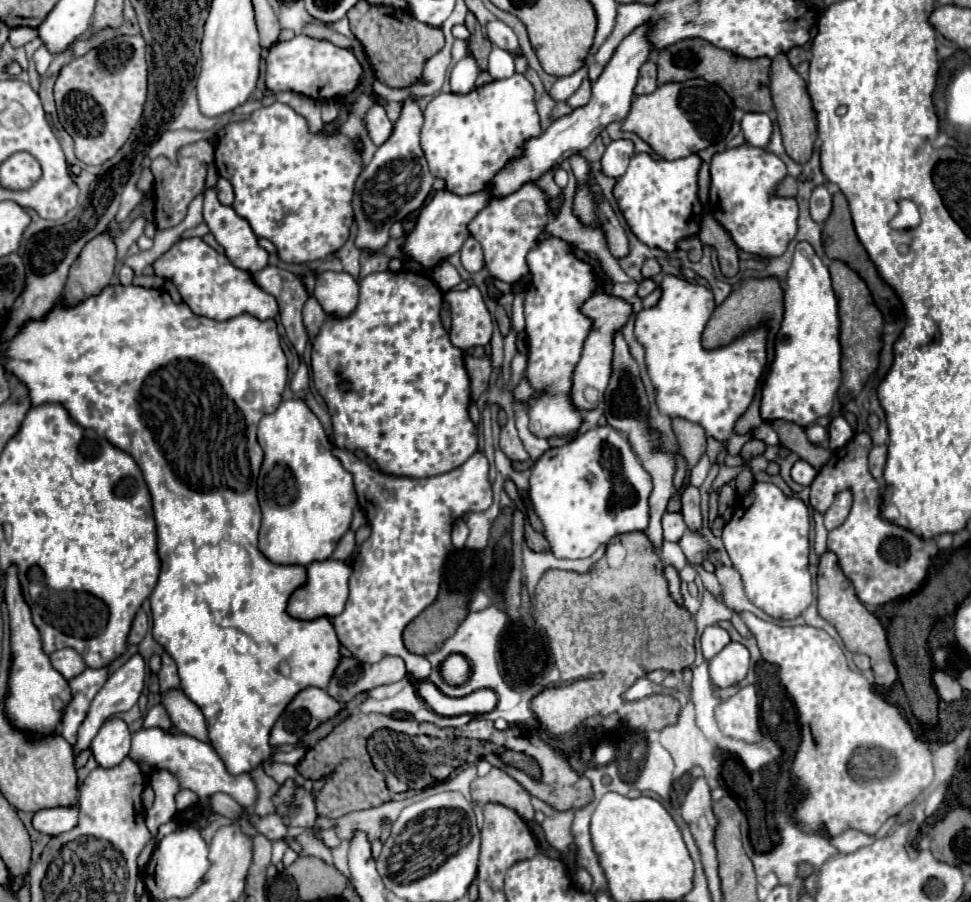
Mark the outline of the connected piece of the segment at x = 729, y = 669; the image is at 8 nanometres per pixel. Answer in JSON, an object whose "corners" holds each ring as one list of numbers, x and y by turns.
{"corners":[[730,642,718,656,708,662,708,672,712,684,718,688,728,688,738,684,748,672,750,654,740,642]]}

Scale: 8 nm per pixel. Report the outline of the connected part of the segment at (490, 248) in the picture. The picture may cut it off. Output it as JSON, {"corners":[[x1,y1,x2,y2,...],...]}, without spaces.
{"corners":[[526,182,520,190,504,196,492,198,484,210,468,224,470,234,480,242,484,250,484,264,492,278,504,282,522,280,528,274,526,254,540,244,540,236,548,224,548,198,546,192,536,182]]}

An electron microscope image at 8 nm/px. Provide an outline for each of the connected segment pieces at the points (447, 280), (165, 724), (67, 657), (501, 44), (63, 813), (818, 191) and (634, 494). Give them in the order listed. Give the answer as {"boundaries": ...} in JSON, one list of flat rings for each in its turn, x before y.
{"boundaries":[[[442,262,433,269,433,280,443,292,453,289,462,282,458,270,450,262]],[[158,702,144,718,144,726,142,728,162,728,162,730,170,730,172,722,168,722,168,712,164,710,164,704]],[[62,648,54,654,50,654,50,660,52,660,52,666,66,678,74,678,78,676,80,672,86,670,86,662,80,658,80,654,76,654,76,650,72,648]],[[490,20,486,24,486,30,488,30,488,38,492,40,494,46,498,48,504,48,508,52,520,52,520,46,518,46,518,38,516,34,500,20]],[[48,808,40,810,32,818,32,826,48,836,58,836,68,832,78,822,78,808]],[[820,184,820,186,816,186,816,188,812,190,810,214,812,214,812,218,814,218,818,224,822,224,822,222,828,218,830,210,832,210,832,196,830,196,830,192,828,192,828,186,826,186,826,184]],[[596,426,564,446,546,450,540,460,534,462,530,474,530,500,544,524,544,536,556,558,588,558,598,550,598,546,618,534,646,530,650,492,650,474,642,468,628,440,610,426]]]}

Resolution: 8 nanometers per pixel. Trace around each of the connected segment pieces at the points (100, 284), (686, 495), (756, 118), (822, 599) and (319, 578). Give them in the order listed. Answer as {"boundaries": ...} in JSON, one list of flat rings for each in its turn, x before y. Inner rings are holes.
{"boundaries":[[[106,230,104,234,98,234,84,246,76,262,72,264,68,282,64,286,64,302,76,304,92,294,98,294,104,286,110,284,110,278,114,274,116,264,116,244]],[[686,486,682,490,682,516,688,528,698,530,702,524,702,516,700,516,700,492,694,486]],[[758,112,744,114,744,118,740,122,740,128,742,128,746,144,750,144,750,146,764,148,770,142,772,120,768,118,768,114,758,114]],[[824,552,820,556,820,564,818,564,818,612,824,620,828,620,836,632,840,634,844,646,854,652,854,654,866,654,872,660,892,660,890,658,890,648,888,648,888,640,886,640,886,632,880,624,880,620,870,614,864,604,856,598,854,594,854,586,852,582,844,576,844,572,838,566,838,558,834,552]],[[324,560,324,562,312,562,308,566,308,582,306,586,298,588,290,602,288,602,288,612,294,618,302,618,302,620,312,620,318,616,328,616,334,618,336,614,340,614,344,610,346,598,348,598,348,578,352,576,352,568,346,562,340,560]]]}

